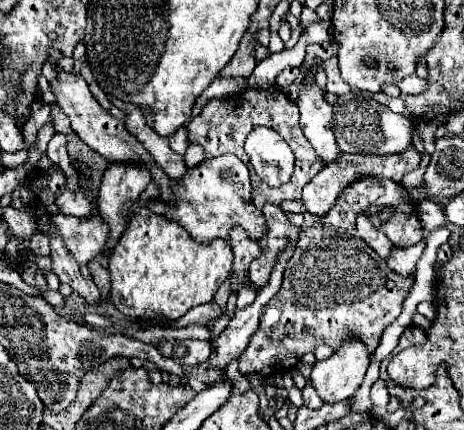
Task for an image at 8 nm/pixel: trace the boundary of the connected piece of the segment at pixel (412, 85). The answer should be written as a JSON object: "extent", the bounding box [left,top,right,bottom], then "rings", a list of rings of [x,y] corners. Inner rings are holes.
{"extent":[397,74,427,94],"rings":[[[411,74],[403,80],[399,80],[397,86],[403,94],[421,94],[421,90],[425,90],[425,86],[427,86],[427,80],[421,80],[417,74]]]}

